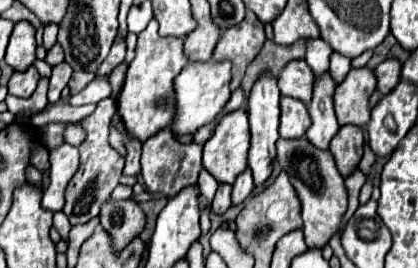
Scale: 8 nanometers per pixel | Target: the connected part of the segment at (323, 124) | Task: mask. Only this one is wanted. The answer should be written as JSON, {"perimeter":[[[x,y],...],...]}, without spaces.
{"perimeter":[[[328,73],[324,77],[316,77],[314,97],[308,105],[312,127],[306,131],[306,137],[318,149],[328,149],[332,137],[340,129],[336,115],[334,115],[334,105],[332,105],[334,89],[336,89],[336,83],[332,81]]]}

